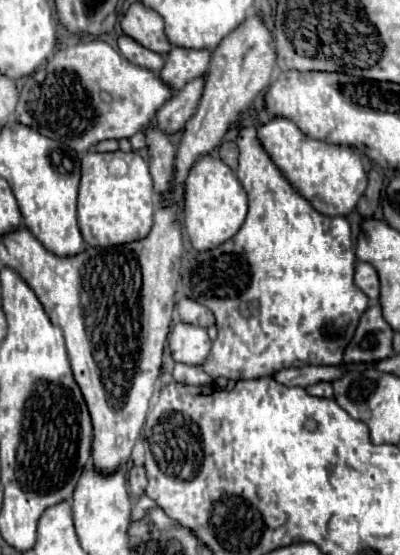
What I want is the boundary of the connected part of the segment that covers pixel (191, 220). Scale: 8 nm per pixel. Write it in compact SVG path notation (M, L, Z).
M202 155L190 169L184 181L184 229L190 237L190 243L198 251L208 251L224 241L228 241L246 219L248 211L248 197L244 187L240 185L238 177L232 169L222 163L218 157Z

